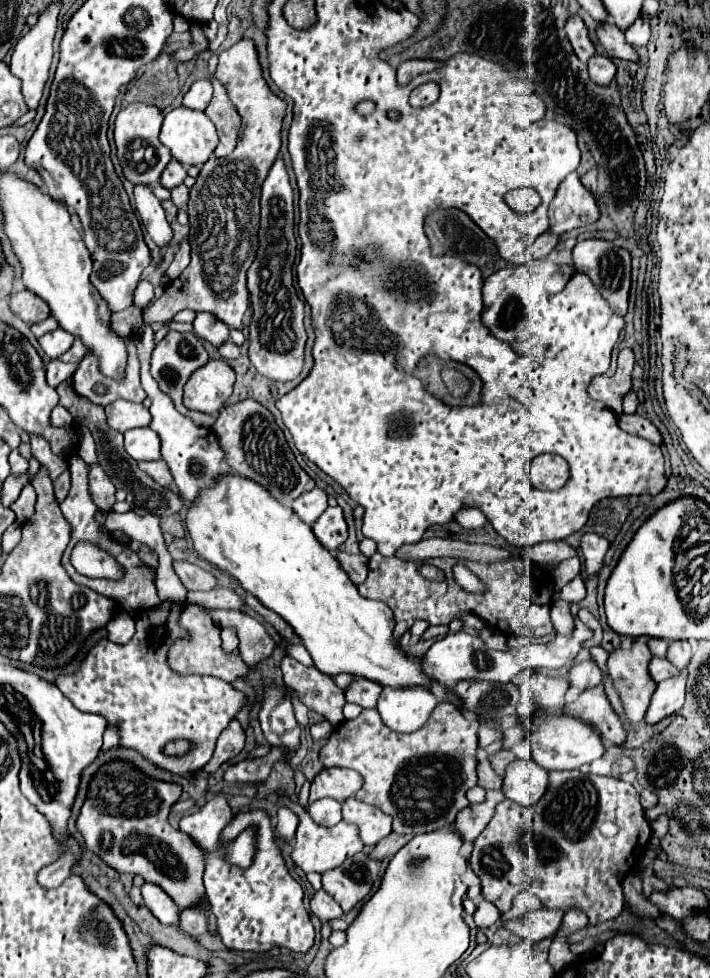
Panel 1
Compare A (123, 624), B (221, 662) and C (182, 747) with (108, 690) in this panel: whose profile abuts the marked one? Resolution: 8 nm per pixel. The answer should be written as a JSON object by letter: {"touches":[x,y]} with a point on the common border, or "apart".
{"A":{"touches":[130,639]},"B":{"touches":[187,638]},"C":{"touches":[177,739]}}

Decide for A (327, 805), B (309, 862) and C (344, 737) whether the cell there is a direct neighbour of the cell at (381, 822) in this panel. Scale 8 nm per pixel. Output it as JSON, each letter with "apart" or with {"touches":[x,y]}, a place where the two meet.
{"A":{"touches":[341,811]},"B":{"touches":[358,832]},"C":{"touches":[378,808]}}

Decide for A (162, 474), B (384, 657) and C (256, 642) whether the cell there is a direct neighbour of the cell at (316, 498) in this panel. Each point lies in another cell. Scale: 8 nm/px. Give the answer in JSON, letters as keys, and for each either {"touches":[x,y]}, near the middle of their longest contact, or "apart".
{"A":"apart","B":{"touches":[298,516]},"C":"apart"}

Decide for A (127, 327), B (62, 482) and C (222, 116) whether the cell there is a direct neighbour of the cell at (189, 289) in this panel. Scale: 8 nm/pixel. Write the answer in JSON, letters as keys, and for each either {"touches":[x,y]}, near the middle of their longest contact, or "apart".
{"A":{"touches":[142,316]},"B":"apart","C":{"touches":[238,114]}}

